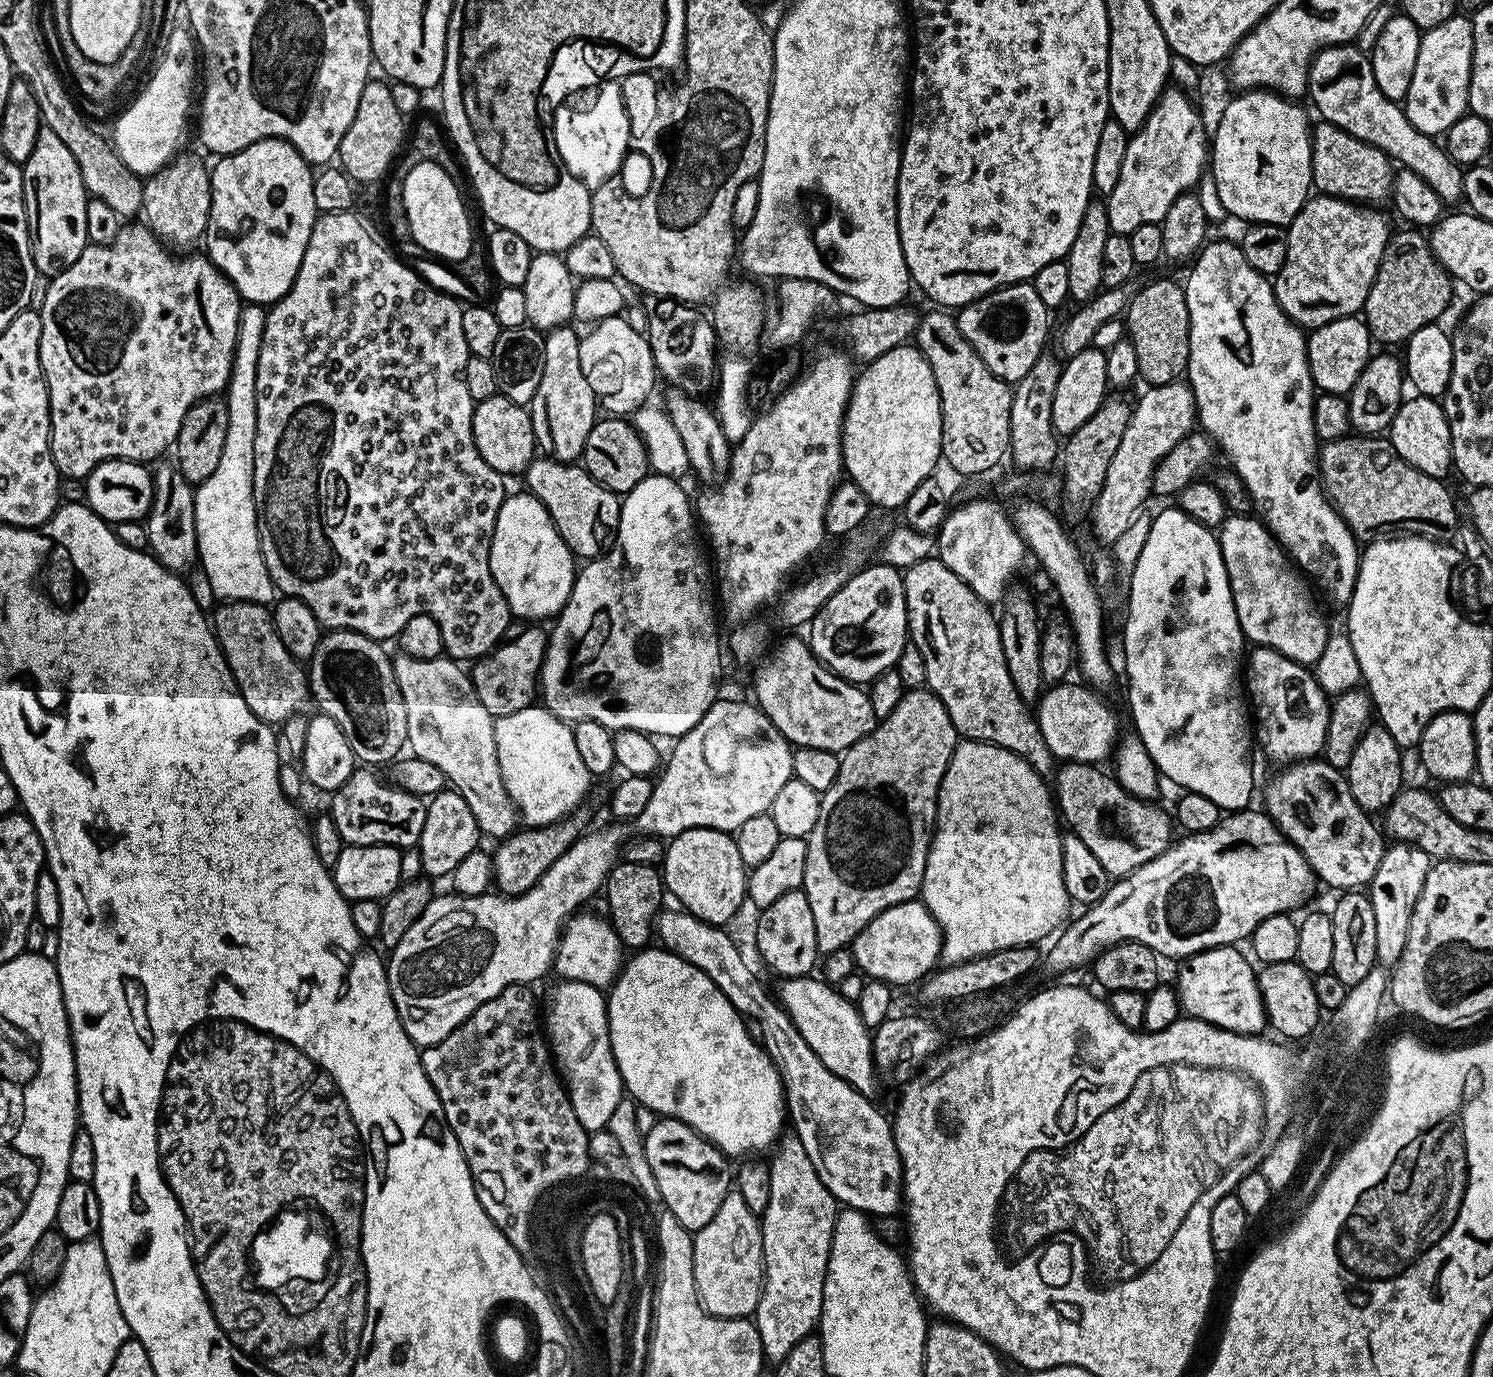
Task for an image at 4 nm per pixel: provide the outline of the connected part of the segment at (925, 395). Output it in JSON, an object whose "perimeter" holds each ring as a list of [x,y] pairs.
{"perimeter":[[[911,343],[887,350],[881,357],[865,363],[852,385],[852,396],[844,415],[842,450],[847,479],[855,482],[866,494],[869,505],[903,509],[906,498],[914,494],[918,482],[929,479],[942,460],[942,410],[938,386],[930,370],[930,362]]]}

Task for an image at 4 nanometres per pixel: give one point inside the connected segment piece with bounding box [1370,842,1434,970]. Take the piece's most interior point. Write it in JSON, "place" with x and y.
{"place":[1395,887]}

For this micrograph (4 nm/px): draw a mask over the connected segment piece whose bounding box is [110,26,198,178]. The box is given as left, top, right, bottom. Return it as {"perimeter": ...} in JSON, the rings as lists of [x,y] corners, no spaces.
{"perimeter":[[[187,27],[176,28],[168,36],[168,45],[152,72],[152,77],[144,84],[144,89],[124,108],[124,113],[112,124],[110,143],[116,149],[118,158],[130,166],[135,176],[147,178],[162,170],[178,153],[188,140],[188,111],[193,111],[192,83],[198,80],[198,45],[195,36]]]}

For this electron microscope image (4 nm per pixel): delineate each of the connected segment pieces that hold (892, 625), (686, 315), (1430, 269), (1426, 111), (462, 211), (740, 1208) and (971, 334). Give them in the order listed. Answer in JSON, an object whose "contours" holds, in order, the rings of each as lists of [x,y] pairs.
{"contours":[[[[883,562],[869,563],[854,573],[822,606],[822,610],[812,619],[810,625],[810,647],[815,656],[837,676],[848,680],[851,684],[861,686],[871,685],[872,681],[886,671],[895,669],[898,658],[902,654],[904,645],[909,643],[908,611],[906,610],[906,594],[904,593],[904,577],[901,569],[893,568],[891,564]]],[[[660,298],[656,305],[648,308],[648,334],[651,356],[656,363],[657,373],[669,381],[671,387],[681,388],[687,396],[704,398],[717,387],[718,359],[716,360],[716,328],[711,319],[704,316],[699,307],[683,300]]],[[[1420,230],[1408,231],[1412,232],[1389,235],[1378,274],[1362,309],[1368,332],[1379,345],[1407,343],[1414,331],[1439,321],[1452,300],[1454,281],[1434,258],[1429,237]]],[[[1466,15],[1451,16],[1446,22],[1427,29],[1421,35],[1418,60],[1414,65],[1410,86],[1402,107],[1409,122],[1422,134],[1436,138],[1447,133],[1458,118],[1468,112],[1468,91],[1474,54],[1474,30],[1471,19]]],[[[422,162],[410,170],[404,179],[404,205],[406,218],[412,231],[411,243],[425,248],[432,256],[457,262],[466,258],[472,250],[474,235],[472,224],[468,221],[468,208],[464,196],[456,185],[454,177],[443,164]]],[[[729,1191],[718,1214],[692,1237],[694,1286],[700,1304],[711,1316],[739,1320],[753,1315],[763,1292],[762,1234],[758,1217],[746,1206],[742,1194]]],[[[1030,282],[1008,284],[1004,288],[986,294],[981,300],[965,304],[955,313],[956,325],[962,338],[970,342],[978,358],[986,362],[986,366],[999,380],[1009,382],[1018,382],[1026,378],[1026,374],[1030,374],[1030,366],[1034,366],[1034,362],[1045,351],[1044,343],[1048,340],[1048,316],[1050,309],[1044,305],[1042,298],[1038,298],[1038,290],[1034,290]]]]}

